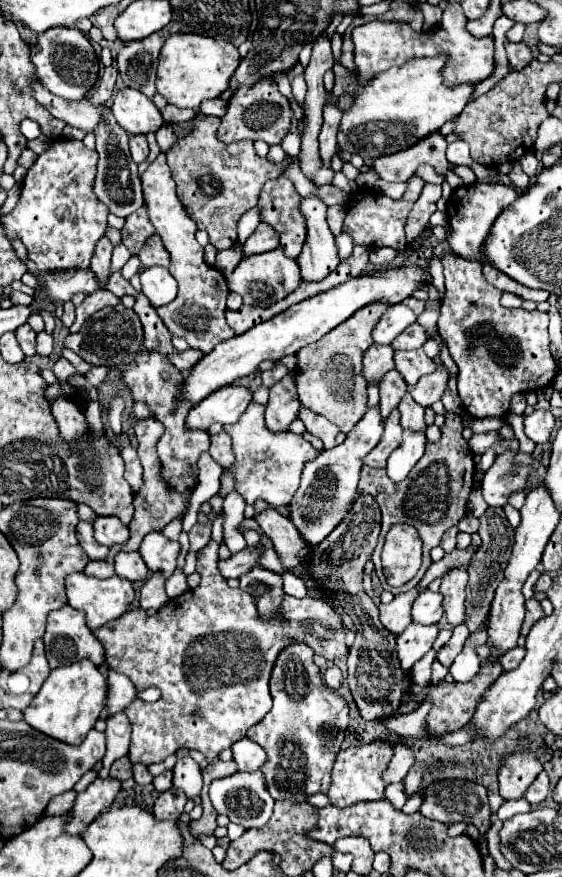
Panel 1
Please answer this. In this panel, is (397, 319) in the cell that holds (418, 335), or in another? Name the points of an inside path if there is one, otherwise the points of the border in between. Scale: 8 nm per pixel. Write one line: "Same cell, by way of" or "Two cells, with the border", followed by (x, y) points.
Two cells, with the border (390, 344), (402, 331), (406, 330), (406, 327), (417, 322)

